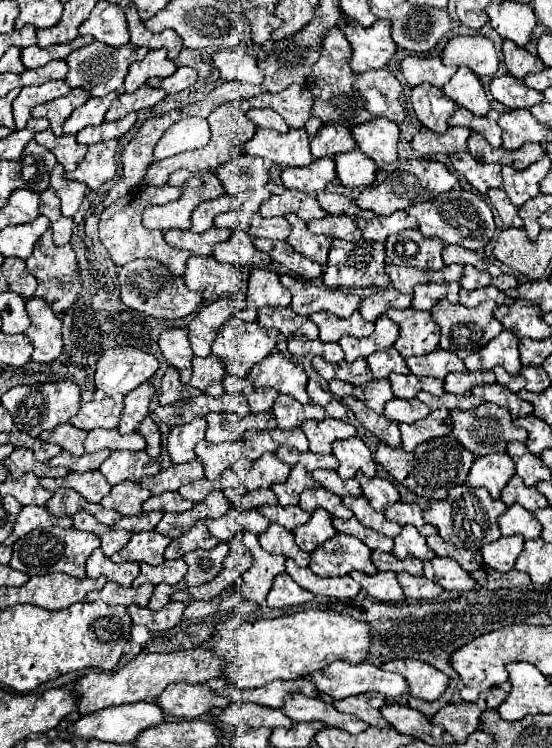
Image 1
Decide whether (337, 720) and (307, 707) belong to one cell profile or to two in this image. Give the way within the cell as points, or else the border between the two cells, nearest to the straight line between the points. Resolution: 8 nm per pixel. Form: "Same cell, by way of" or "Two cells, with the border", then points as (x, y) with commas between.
Same cell, by way of (322, 715)

